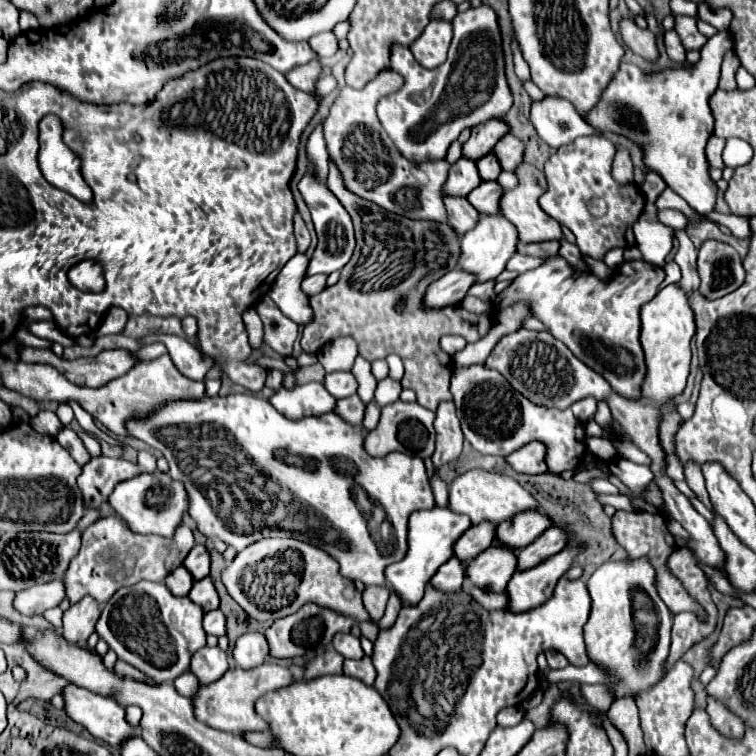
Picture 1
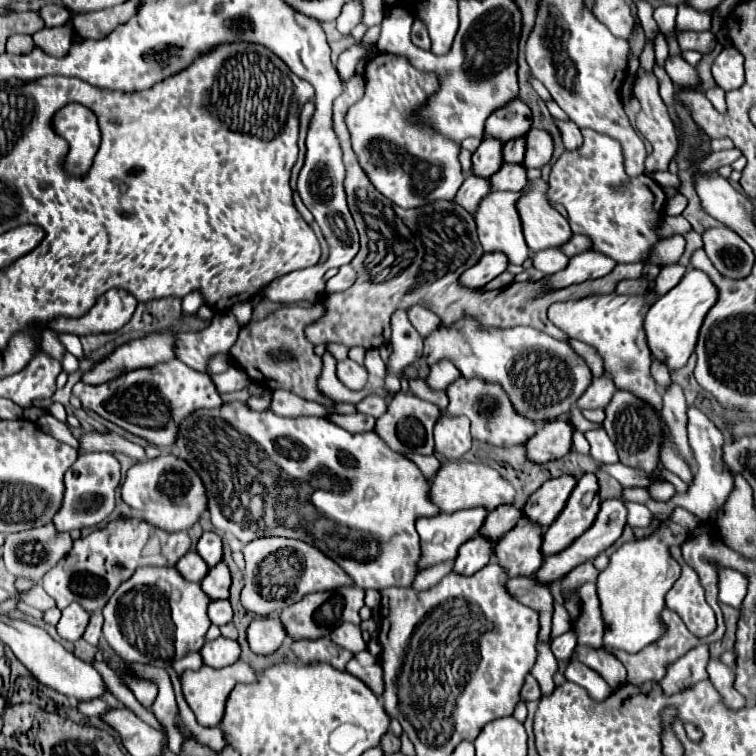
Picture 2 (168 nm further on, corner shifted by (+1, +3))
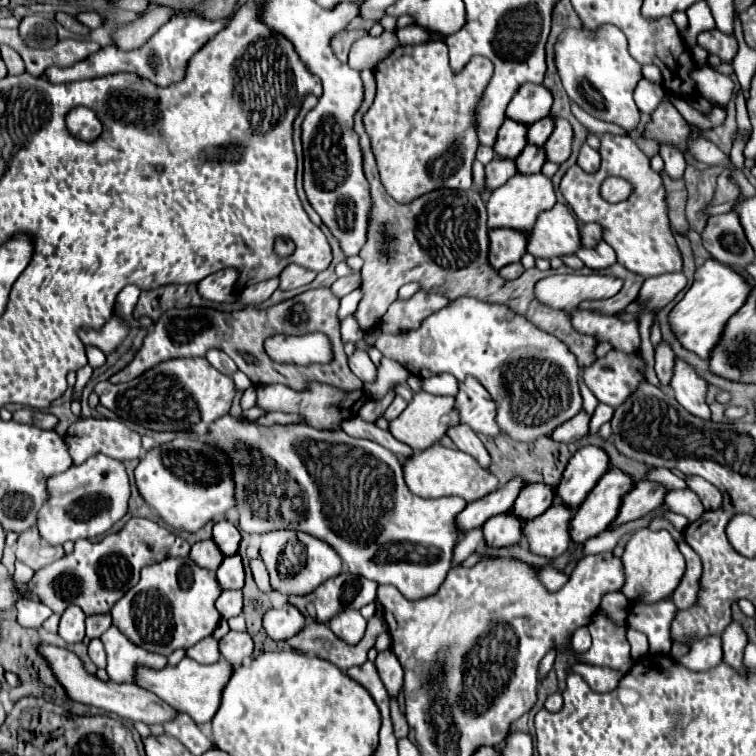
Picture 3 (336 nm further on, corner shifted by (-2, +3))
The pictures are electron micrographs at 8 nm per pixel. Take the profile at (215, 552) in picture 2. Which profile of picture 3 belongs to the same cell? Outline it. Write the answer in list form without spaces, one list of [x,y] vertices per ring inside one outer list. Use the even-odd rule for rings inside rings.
[[[221,519],[213,527],[213,539],[219,545],[219,549],[223,551],[223,555],[235,555],[239,549],[241,533],[233,523],[229,523],[227,519]]]

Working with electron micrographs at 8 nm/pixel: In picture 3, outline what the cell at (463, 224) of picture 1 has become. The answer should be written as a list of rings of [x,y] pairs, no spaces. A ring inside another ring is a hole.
[[[493,159],[489,165],[485,165],[485,181],[487,187],[493,191],[497,187],[501,187],[503,183],[507,183],[507,179],[511,179],[517,173],[517,165],[515,159]]]

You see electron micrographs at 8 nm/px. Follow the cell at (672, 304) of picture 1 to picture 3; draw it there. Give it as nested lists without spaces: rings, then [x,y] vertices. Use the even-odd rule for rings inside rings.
[[[713,257],[707,259],[695,271],[695,281],[685,293],[683,301],[679,301],[669,315],[671,327],[677,339],[681,341],[681,345],[697,353],[701,359],[709,359],[709,351],[713,351],[717,339],[721,339],[721,331],[725,329],[725,323],[739,307],[745,305],[749,293],[751,293],[751,285],[741,273],[737,273],[731,265],[719,263]]]

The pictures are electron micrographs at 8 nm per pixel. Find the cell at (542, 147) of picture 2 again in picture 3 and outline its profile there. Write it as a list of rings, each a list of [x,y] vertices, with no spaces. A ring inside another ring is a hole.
[[[557,119],[555,129],[551,137],[545,143],[547,151],[547,161],[553,163],[565,163],[571,155],[571,145],[573,145],[573,129],[567,119]]]

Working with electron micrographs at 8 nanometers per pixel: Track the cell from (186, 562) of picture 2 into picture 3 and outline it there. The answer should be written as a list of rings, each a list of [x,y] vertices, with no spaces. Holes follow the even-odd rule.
[[[205,539],[205,541],[199,541],[191,547],[191,559],[205,567],[205,569],[211,569],[211,571],[217,571],[217,567],[221,565],[223,561],[223,555],[219,551],[219,547],[213,543],[213,539]]]

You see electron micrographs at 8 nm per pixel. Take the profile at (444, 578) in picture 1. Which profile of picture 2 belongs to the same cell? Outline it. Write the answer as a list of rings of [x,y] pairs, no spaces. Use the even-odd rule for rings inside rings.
[[[476,535],[470,541],[466,541],[458,551],[458,557],[454,561],[452,573],[474,575],[476,571],[480,571],[482,567],[488,565],[488,561],[492,557],[492,547],[494,547],[494,543],[484,539],[484,537],[480,537],[480,535]]]

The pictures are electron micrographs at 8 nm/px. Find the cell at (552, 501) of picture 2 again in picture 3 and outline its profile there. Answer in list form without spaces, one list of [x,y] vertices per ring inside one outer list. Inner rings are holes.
[[[595,445],[581,447],[569,461],[563,473],[563,481],[557,485],[557,495],[565,505],[573,509],[579,507],[597,481],[605,475],[605,471],[609,471],[609,467],[611,459],[605,449]]]

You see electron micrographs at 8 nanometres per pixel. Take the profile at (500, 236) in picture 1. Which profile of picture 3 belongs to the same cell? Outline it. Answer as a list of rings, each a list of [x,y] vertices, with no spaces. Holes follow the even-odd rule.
[[[533,173],[533,175],[513,175],[509,183],[501,185],[497,191],[491,193],[491,199],[487,203],[487,213],[489,213],[489,229],[495,227],[511,227],[519,231],[531,231],[539,213],[551,209],[555,205],[555,189],[553,183],[547,175],[543,173]]]

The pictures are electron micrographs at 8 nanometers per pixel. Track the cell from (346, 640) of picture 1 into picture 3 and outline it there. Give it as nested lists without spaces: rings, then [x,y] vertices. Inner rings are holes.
[[[343,611],[341,615],[335,615],[329,621],[329,627],[337,637],[355,645],[357,639],[361,639],[365,633],[365,623],[367,621],[363,619],[363,615],[359,611]]]

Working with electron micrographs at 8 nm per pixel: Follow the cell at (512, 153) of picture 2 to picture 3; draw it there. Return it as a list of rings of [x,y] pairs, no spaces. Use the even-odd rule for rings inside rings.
[[[545,117],[545,119],[539,119],[537,123],[533,123],[529,127],[529,143],[533,145],[545,145],[545,141],[549,139],[551,131],[555,127],[555,119],[553,117]]]

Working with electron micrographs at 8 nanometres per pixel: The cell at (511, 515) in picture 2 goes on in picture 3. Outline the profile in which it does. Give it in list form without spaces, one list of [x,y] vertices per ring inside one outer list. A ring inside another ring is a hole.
[[[529,483],[521,489],[511,513],[529,521],[545,513],[545,509],[551,507],[553,499],[555,499],[555,487],[545,485],[545,483]]]

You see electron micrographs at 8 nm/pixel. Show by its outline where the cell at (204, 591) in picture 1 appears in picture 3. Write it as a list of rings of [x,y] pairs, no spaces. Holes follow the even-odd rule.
[[[239,553],[225,557],[217,569],[217,581],[223,589],[243,589],[245,585],[245,571]]]

